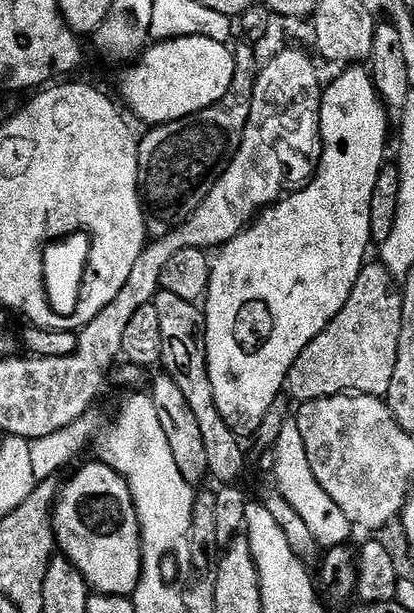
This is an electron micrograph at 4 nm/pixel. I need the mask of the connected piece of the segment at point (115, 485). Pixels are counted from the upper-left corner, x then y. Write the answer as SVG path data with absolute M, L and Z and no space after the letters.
M90 461L68 483L62 484L55 500L53 532L62 558L67 559L85 577L88 588L101 595L134 596L141 569L143 546L139 540L139 518L129 485L109 465Z

